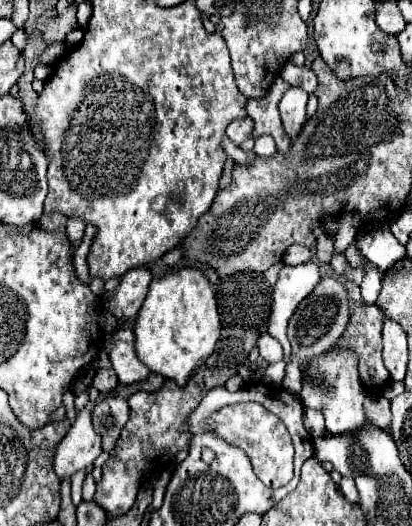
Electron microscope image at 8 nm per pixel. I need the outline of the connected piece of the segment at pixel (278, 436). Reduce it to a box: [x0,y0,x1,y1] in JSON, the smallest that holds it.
[206,401,294,487]

